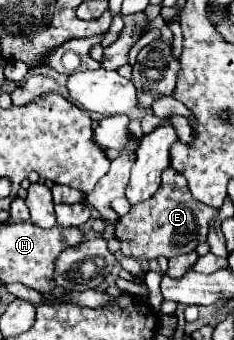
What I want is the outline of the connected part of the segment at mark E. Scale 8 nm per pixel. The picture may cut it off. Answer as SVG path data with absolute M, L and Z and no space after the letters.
M166 170L158 192L150 200L134 204L130 212L122 216L120 226L116 226L116 236L122 240L122 252L126 256L138 260L154 260L160 256L174 258L180 254L190 254L198 244L206 242L210 222L216 218L218 208L204 206L190 194L188 182L182 174L176 170Z

